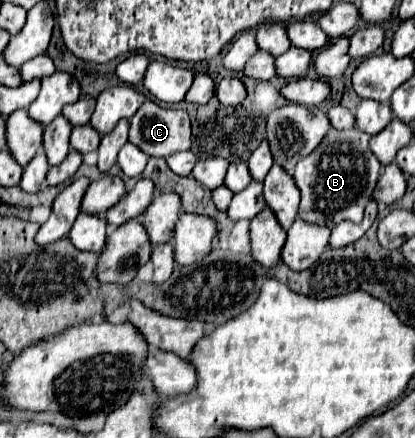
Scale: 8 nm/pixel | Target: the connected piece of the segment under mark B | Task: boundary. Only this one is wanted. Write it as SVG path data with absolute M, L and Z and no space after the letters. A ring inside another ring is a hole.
M330 129L312 155L296 165L294 179L302 193L300 217L304 221L328 227L334 227L344 219L354 223L362 221L364 207L372 199L382 169L382 163L370 151L368 141L368 133L362 133L360 129Z

